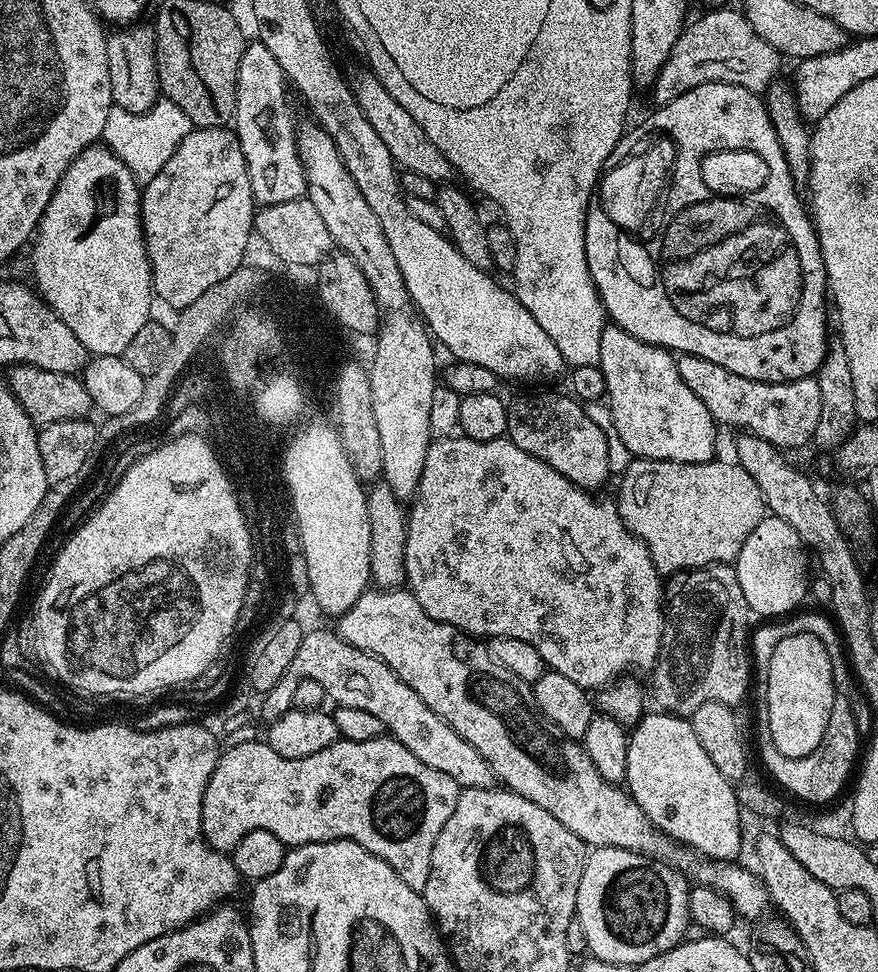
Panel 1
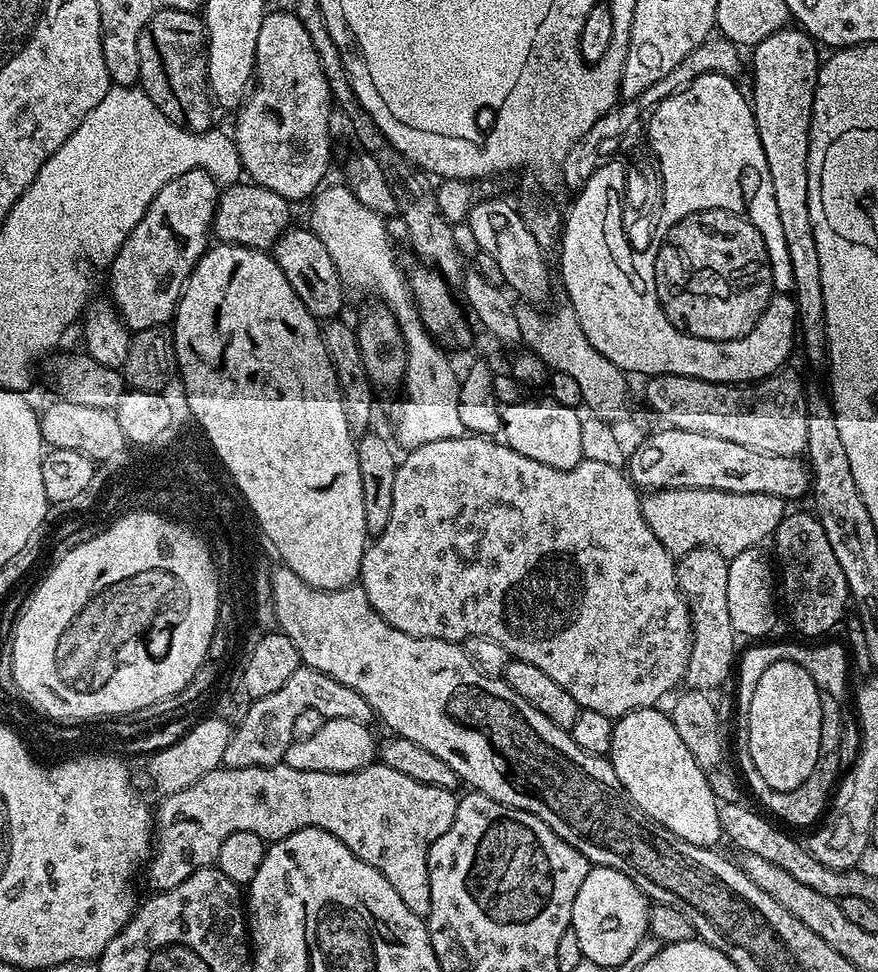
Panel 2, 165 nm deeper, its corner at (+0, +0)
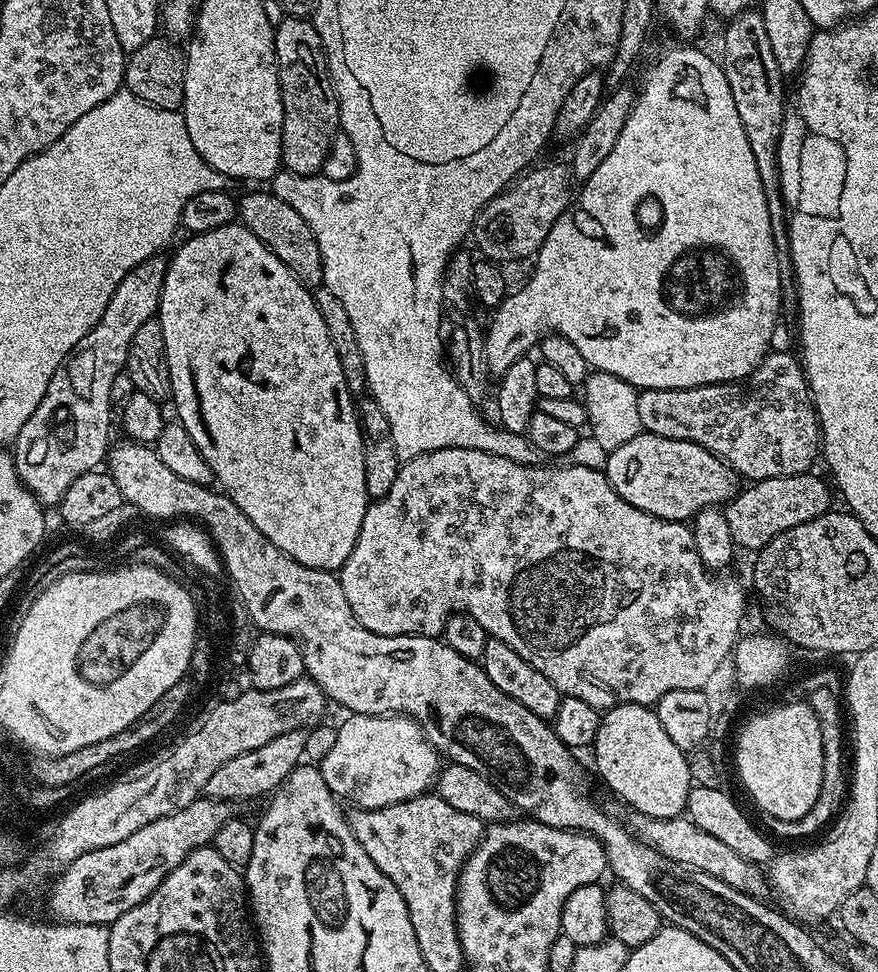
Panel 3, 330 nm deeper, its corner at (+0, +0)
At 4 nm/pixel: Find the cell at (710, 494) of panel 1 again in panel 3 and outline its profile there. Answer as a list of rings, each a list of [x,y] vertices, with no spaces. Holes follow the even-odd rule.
[[[809,470],[782,478],[766,478],[749,483],[745,492],[744,489],[737,491],[724,508],[726,522],[730,522],[730,534],[737,549],[765,548],[778,534],[826,514],[833,507],[834,492],[825,477],[824,481],[822,477],[815,476],[814,473],[815,471]]]

